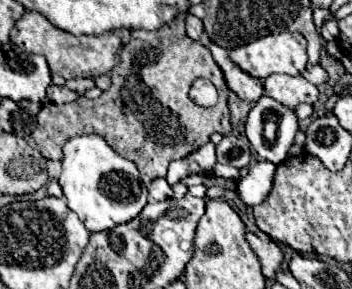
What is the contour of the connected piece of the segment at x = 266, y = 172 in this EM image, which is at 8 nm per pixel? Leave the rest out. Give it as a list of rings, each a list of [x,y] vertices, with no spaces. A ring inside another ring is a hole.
[[[259,162],[257,172],[249,172],[247,178],[237,180],[237,194],[247,206],[257,206],[265,200],[265,196],[271,190],[275,176],[275,164],[271,162]],[[243,188],[243,190],[241,190]]]

